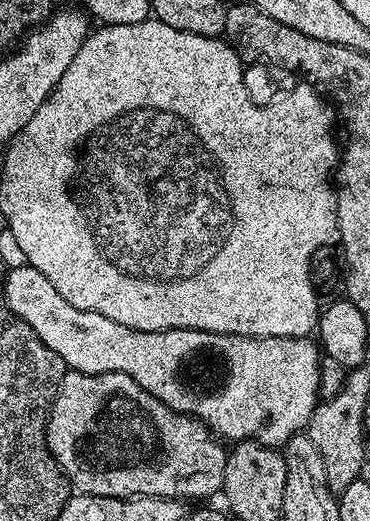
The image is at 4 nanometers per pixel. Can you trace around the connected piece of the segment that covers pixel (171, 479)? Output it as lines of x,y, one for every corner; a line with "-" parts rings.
68,370
67,374
63,376
59,392
55,394
51,410
47,412
47,447
51,450
51,456
55,458
57,465
67,476
68,483
81,495
117,497
118,499
134,499
137,495
144,495
145,497
161,497
162,499
207,501
210,500
207,499
210,495
218,496
223,490
228,448
216,436
212,435
210,429
195,416
182,415
173,409
169,409
169,405
157,401
157,397
153,397
145,389
141,389
141,385
137,385
137,381
133,381
133,377
129,377
120,371
86,375
80,371

